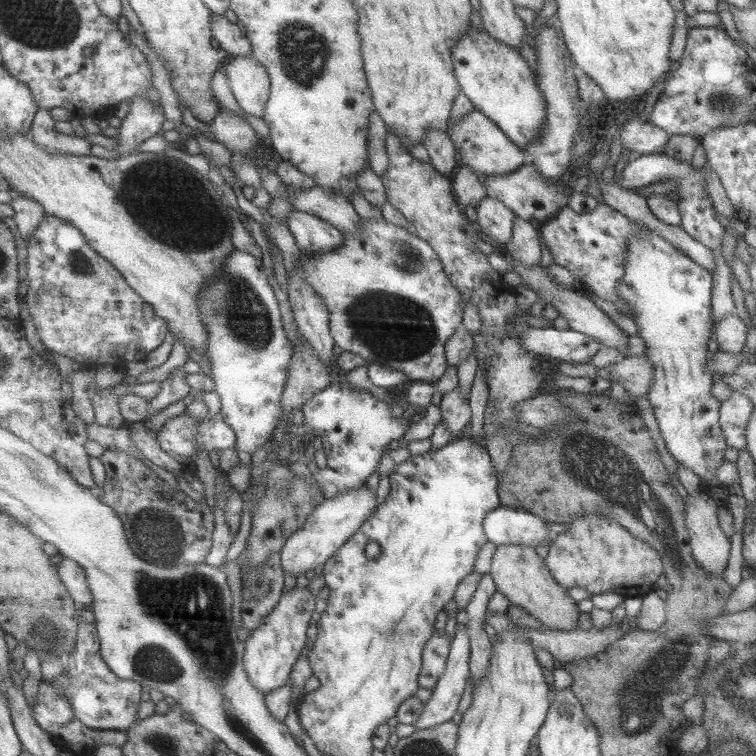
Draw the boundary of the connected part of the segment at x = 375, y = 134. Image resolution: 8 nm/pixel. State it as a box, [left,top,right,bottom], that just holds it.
[369,111,389,177]

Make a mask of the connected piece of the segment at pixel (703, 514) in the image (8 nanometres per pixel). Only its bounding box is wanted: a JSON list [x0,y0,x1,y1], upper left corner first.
[685,491,731,576]

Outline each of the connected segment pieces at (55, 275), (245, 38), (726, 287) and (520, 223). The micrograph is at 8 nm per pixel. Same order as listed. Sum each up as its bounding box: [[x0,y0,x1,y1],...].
[[26,215,171,368],[214,14,253,57],[712,250,735,325],[506,217,541,266]]

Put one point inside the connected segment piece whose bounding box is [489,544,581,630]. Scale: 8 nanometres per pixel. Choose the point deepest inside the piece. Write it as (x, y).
(518, 571)

